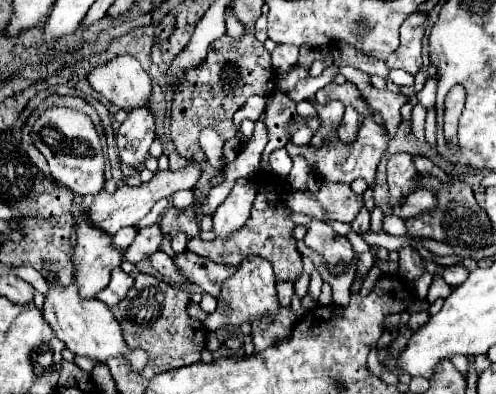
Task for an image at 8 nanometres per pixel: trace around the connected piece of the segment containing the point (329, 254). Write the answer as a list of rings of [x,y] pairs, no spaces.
[[[312,220],[308,224],[308,234],[304,236],[304,244],[318,252],[332,274],[342,274],[354,262],[354,250],[348,238],[338,236],[330,224]]]

